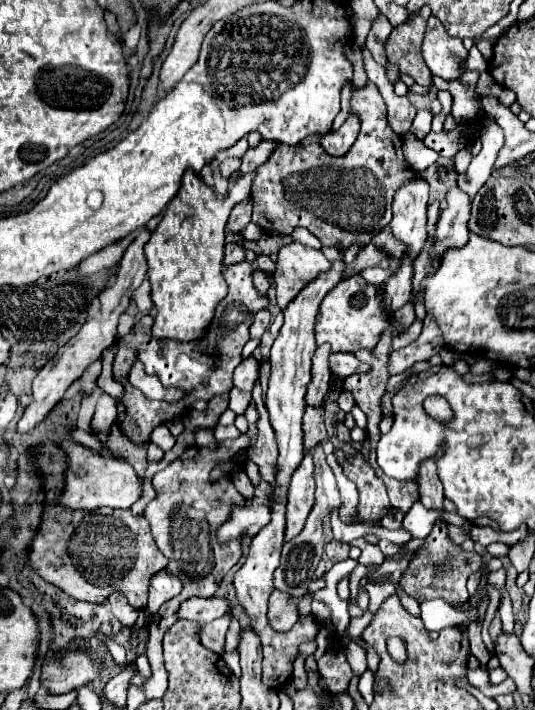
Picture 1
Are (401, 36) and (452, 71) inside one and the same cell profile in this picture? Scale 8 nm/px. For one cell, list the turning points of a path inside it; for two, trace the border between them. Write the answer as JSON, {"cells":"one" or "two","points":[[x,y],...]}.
{"cells":"two","points":[[431,16],[430,18],[427,18],[426,21],[426,32],[421,46],[421,52],[424,61],[428,66],[428,69],[433,74]]}

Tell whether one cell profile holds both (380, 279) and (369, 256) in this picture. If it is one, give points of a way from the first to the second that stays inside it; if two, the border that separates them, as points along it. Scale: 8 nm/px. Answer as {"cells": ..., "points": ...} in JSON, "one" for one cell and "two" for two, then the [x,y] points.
{"cells":"two","points":[[358,273],[363,272],[363,270],[367,270],[368,267],[378,266],[383,267],[384,269],[392,268]]}

